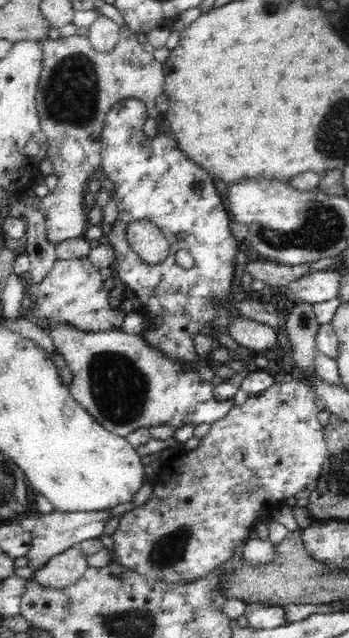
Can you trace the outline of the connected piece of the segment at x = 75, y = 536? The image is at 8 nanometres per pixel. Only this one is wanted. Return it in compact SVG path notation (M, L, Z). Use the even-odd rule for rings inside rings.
M54 510L47 514L40 514L32 531L32 545L26 553L29 559L28 566L32 569L39 570L54 555L58 555L66 549L79 545L86 539L100 538L104 534L106 523L111 520L108 512L74 512L64 513Z

